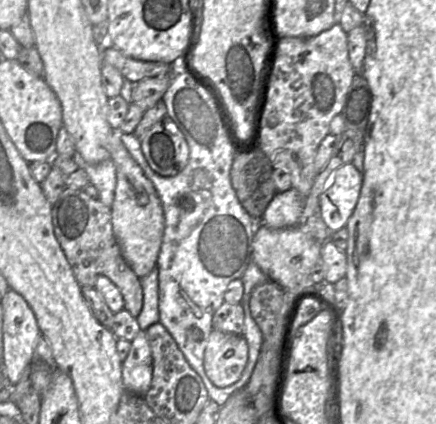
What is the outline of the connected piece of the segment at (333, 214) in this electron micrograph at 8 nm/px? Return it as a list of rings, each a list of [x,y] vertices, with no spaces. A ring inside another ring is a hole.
[[[353,163],[340,166],[327,189],[320,195],[322,218],[331,232],[346,228],[357,205],[363,175]]]

